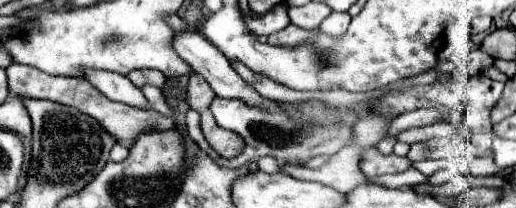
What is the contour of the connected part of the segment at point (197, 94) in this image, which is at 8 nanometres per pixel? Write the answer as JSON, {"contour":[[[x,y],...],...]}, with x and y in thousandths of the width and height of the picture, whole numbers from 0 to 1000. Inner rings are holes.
{"contour":[[[374,356],[370,385],[366,385],[366,413],[362,413],[362,476],[360,490],[370,524],[388,543],[409,500],[409,481],[417,471],[409,413],[397,394],[397,375],[390,375],[386,356]]]}

